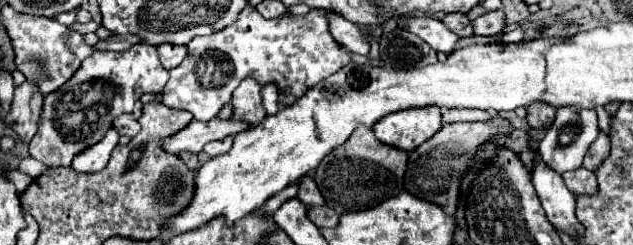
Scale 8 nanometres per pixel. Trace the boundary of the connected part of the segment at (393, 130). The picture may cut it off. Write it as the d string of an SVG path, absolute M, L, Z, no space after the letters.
M414 107L412 111L396 111L396 115L386 115L376 123L374 135L388 145L394 145L404 151L414 151L418 145L422 145L426 139L430 139L434 133L438 133L442 127L442 113L438 107Z

